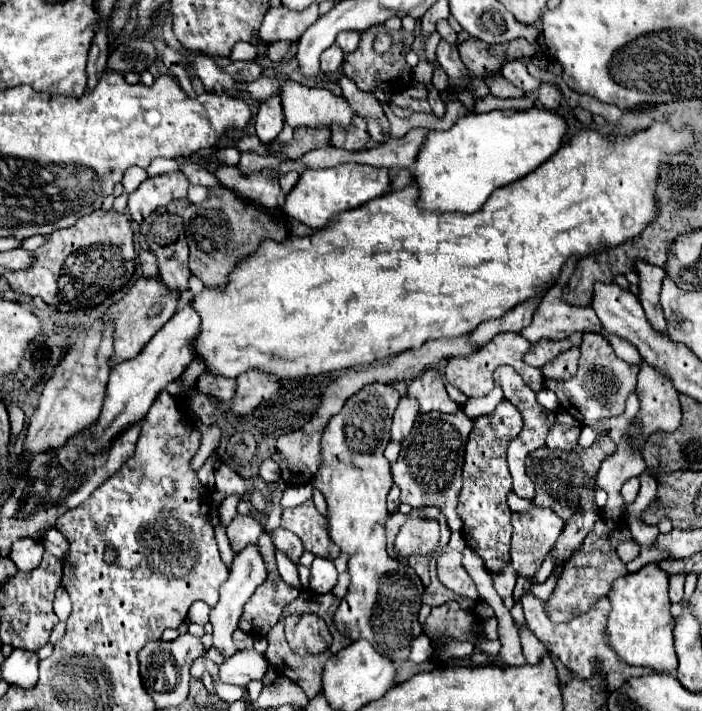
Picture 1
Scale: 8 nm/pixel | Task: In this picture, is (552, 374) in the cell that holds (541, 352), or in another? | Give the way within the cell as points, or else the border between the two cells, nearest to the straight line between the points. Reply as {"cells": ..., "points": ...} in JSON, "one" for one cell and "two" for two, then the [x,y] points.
{"cells":"two","points":[[541,369],[545,364],[551,363],[551,360],[554,360],[559,354],[574,347],[580,347]]}

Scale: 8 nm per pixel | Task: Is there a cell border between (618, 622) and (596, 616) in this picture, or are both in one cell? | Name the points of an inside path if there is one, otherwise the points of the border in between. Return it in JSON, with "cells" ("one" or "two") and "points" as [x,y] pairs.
{"cells":"two","points":[[607,597],[611,605],[607,625],[604,629],[604,637],[608,641],[608,647],[611,647],[612,651],[624,663],[631,666],[649,668]]}

